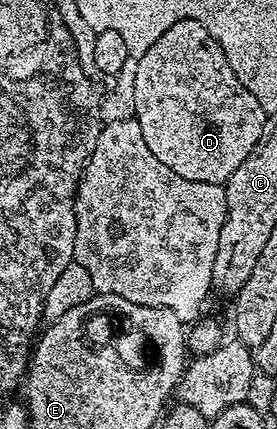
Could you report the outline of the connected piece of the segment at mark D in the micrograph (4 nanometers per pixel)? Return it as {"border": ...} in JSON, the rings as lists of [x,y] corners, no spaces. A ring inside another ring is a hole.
{"border":[[[182,19],[168,24],[139,55],[139,62],[133,66],[131,103],[133,119],[138,123],[143,136],[143,146],[181,179],[226,182],[231,172],[249,155],[253,144],[256,106],[251,98],[244,93],[242,85],[221,68],[216,50],[208,44],[204,34]]]}

